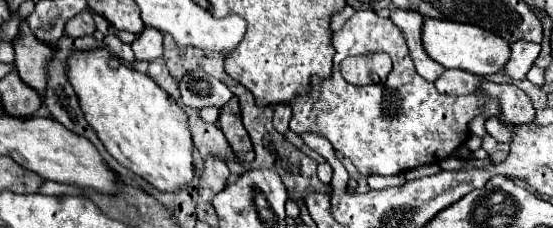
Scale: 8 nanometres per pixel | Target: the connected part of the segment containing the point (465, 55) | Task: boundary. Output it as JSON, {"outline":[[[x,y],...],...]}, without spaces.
{"outline":[[[425,19],[423,25],[423,47],[431,59],[441,63],[445,69],[463,69],[477,77],[487,77],[493,73],[503,71],[505,63],[511,57],[509,43],[501,37],[497,37],[491,31],[485,31],[477,25],[463,25],[453,21],[437,21],[437,19]]]}

